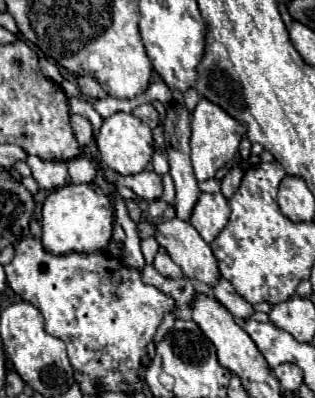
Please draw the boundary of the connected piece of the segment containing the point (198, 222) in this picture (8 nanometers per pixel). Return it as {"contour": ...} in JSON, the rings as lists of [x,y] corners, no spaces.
{"contour":[[[221,191],[201,193],[189,223],[199,231],[205,243],[211,243],[217,237],[217,233],[227,225],[229,215],[229,201],[223,197]]]}

